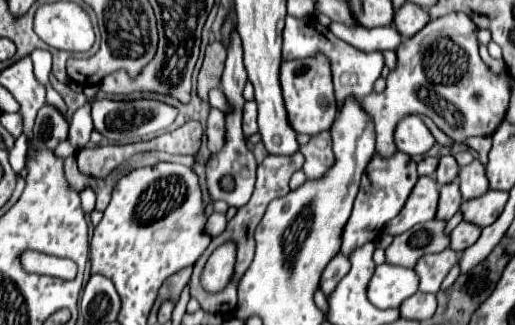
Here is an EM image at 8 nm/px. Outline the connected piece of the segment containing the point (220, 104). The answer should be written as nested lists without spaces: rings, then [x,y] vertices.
[[[211,89],[211,91],[209,91],[209,103],[211,103],[211,107],[221,109],[223,113],[227,113],[227,111],[229,111],[227,99],[225,99],[225,95],[221,93],[221,89]]]

